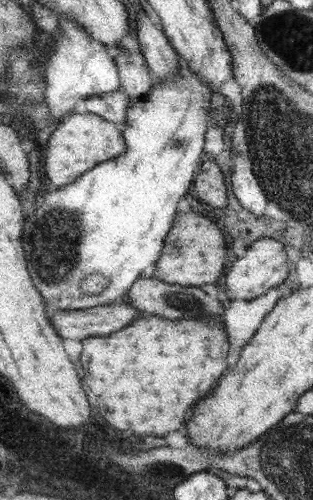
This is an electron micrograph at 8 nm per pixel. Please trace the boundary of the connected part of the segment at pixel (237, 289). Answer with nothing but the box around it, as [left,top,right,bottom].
[226,238,289,300]

